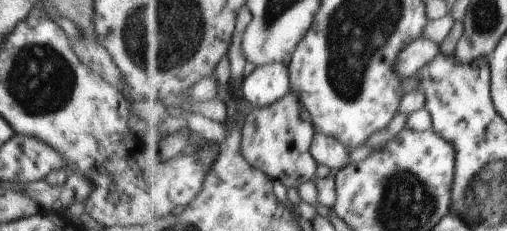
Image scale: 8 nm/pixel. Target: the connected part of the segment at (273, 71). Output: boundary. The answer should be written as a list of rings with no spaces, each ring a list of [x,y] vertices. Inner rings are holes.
[[[281,61],[258,66],[244,78],[242,90],[252,108],[273,104],[292,90],[289,67]]]

